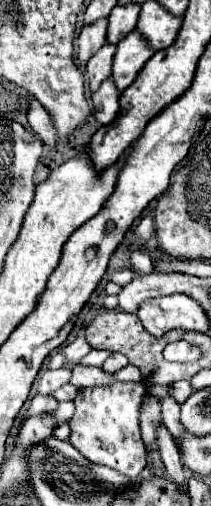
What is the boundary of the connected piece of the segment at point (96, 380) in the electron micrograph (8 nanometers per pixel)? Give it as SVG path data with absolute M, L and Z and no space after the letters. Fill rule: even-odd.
M74 366L72 368L72 380L70 380L78 390L82 388L90 388L90 386L104 386L104 384L112 384L114 374L104 372L102 368L88 368L88 366Z

